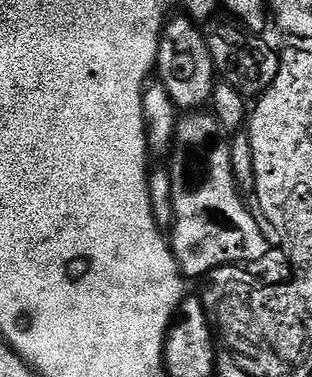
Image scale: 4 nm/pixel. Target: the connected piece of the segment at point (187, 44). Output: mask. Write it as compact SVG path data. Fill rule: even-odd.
M175 18L165 22L164 32L160 34L154 75L166 93L170 93L170 101L174 101L177 109L184 113L196 113L211 104L212 90L218 82L216 66L210 57L203 30L191 18Z

